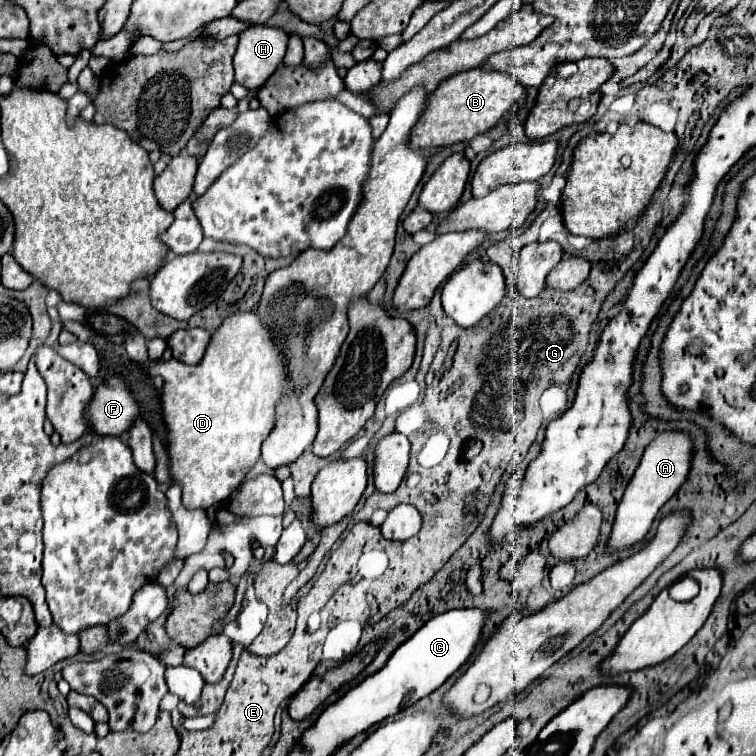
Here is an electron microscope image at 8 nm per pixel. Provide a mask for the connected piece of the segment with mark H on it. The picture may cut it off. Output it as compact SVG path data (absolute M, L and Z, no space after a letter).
M252 25L240 35L240 43L234 55L236 83L258 89L284 61L288 35L274 27Z

